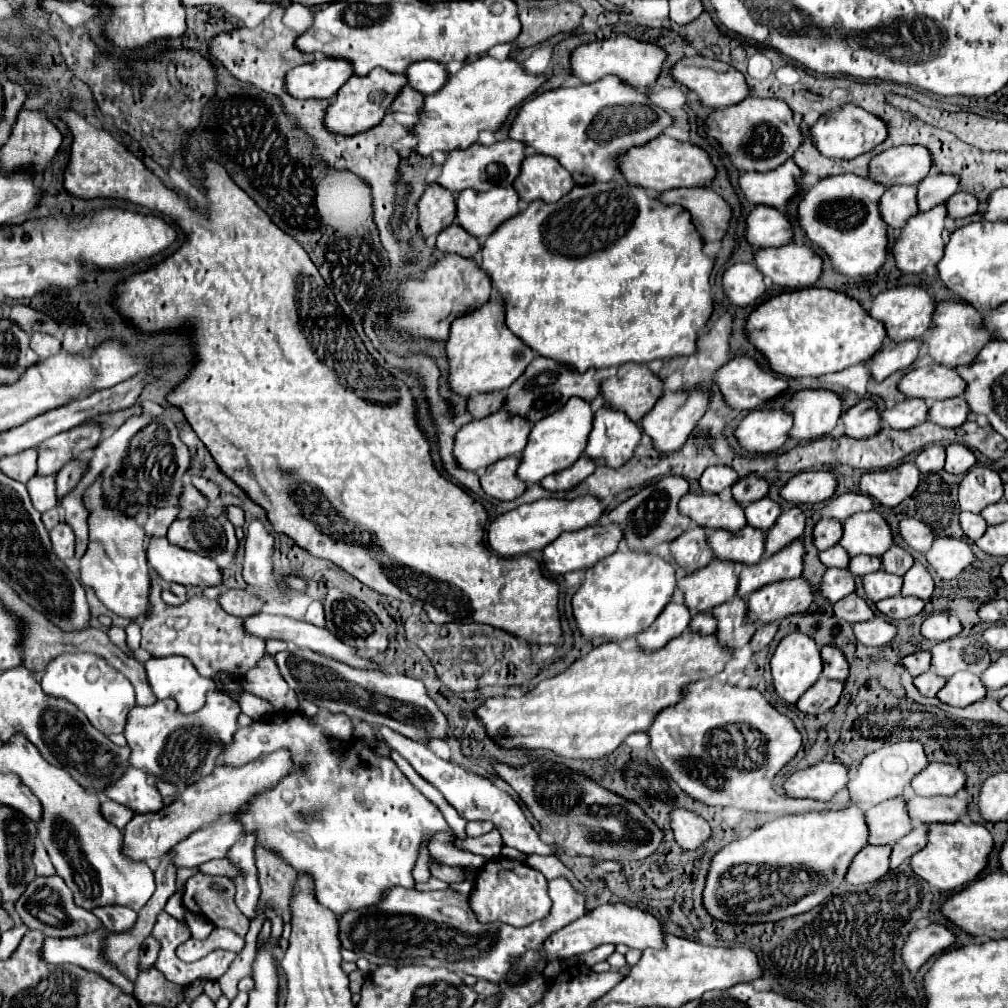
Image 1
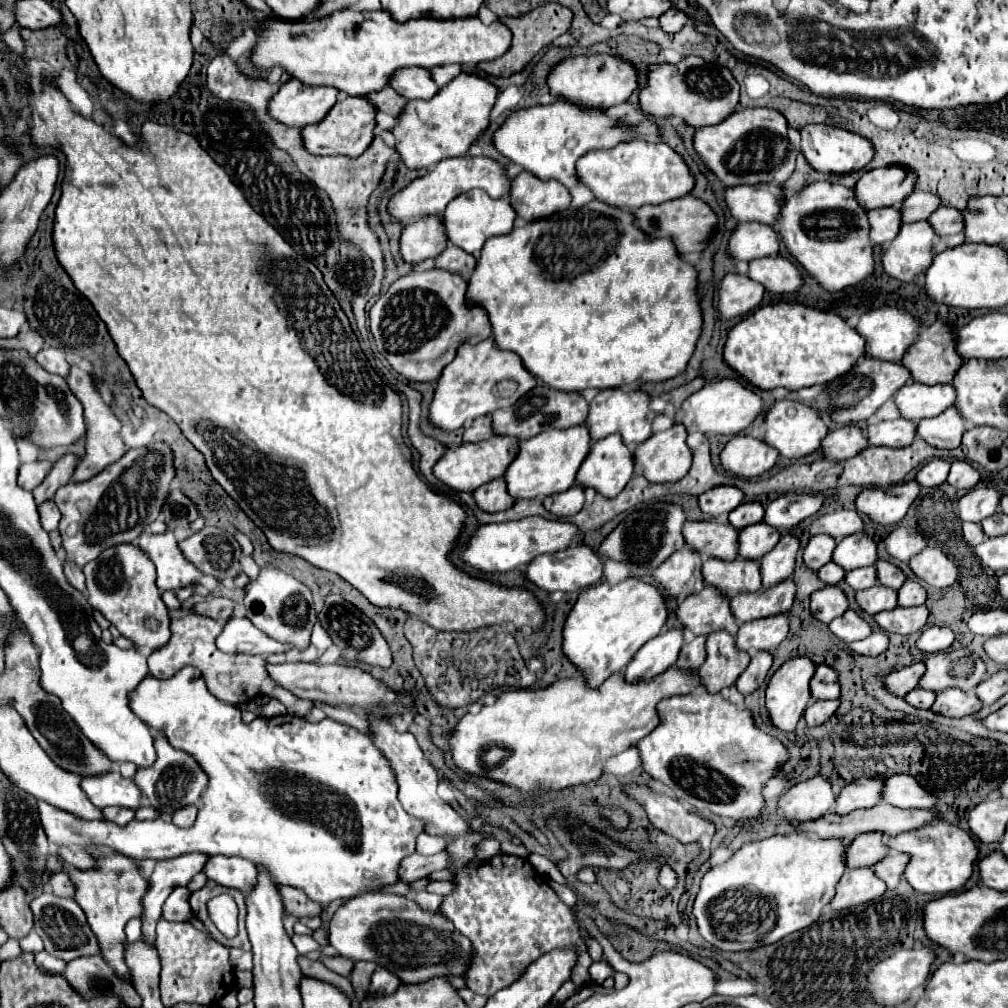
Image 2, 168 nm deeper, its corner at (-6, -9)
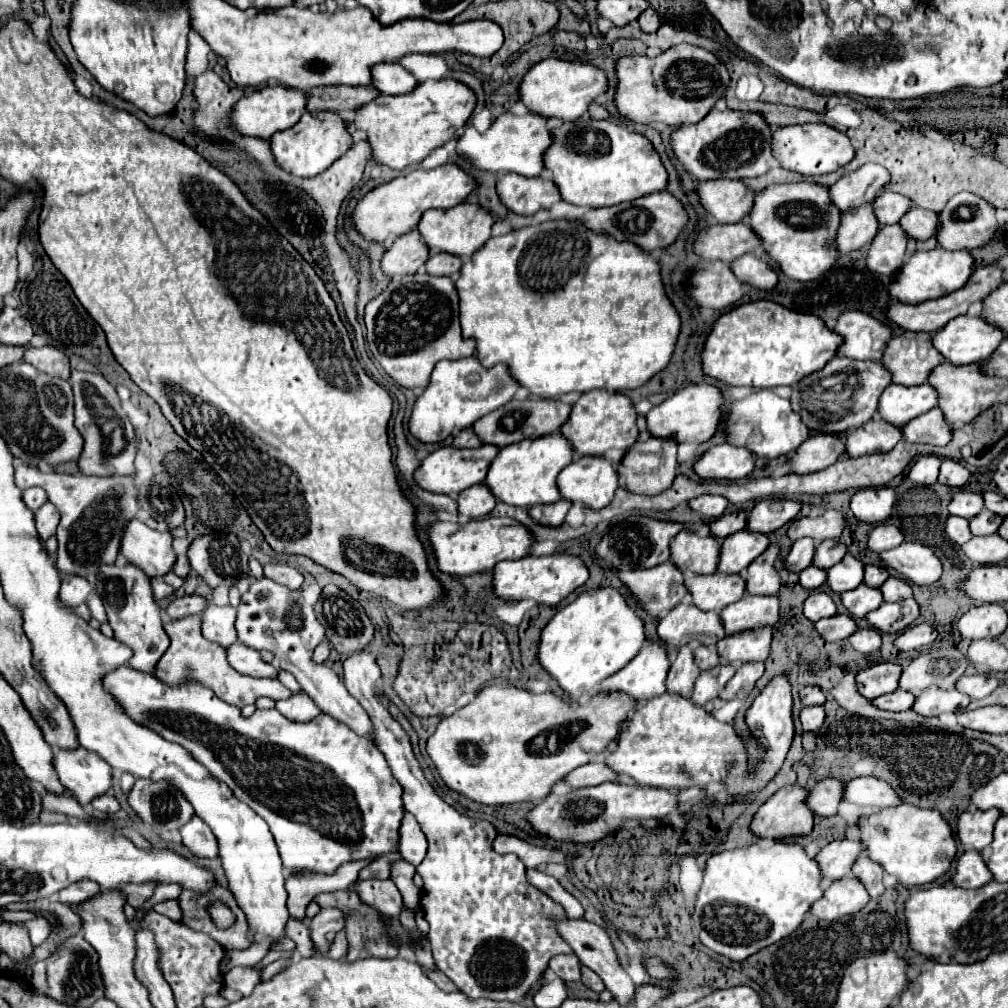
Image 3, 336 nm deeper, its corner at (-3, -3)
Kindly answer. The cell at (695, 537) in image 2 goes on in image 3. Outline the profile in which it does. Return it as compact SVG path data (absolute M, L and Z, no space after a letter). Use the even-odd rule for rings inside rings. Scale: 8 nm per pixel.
M680 530L680 534L672 540L672 546L670 546L670 560L684 572L684 570L690 570L694 574L712 574L716 572L716 566L718 566L718 558L720 558L720 540L714 538L714 536L698 536L690 530Z

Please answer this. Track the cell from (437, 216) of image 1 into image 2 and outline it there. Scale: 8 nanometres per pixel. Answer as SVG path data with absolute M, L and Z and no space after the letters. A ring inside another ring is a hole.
M425 216L423 220L415 220L403 230L399 240L403 260L413 266L427 258L439 256L445 246L447 240L443 236L443 228L439 228L439 216Z

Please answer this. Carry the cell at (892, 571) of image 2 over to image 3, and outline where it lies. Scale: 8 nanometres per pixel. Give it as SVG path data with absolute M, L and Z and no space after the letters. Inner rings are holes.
M868 564L866 566L866 576L864 576L864 584L866 586L872 586L872 588L880 588L886 580L888 580L890 572L882 566L874 566L874 564Z

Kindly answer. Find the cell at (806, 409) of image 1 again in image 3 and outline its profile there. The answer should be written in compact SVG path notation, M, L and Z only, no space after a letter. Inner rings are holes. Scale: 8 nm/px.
M758 390L756 394L734 402L726 424L728 424L726 434L730 444L744 446L756 456L766 456L766 458L792 454L796 452L796 446L800 446L800 442L804 442L810 436L804 422L800 422L800 416L794 414L790 400L776 396L772 390Z

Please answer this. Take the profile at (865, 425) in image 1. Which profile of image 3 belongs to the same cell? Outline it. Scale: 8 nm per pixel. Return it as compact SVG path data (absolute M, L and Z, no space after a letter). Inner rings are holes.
M816 434L800 444L792 456L792 472L808 474L832 466L844 456L844 440L836 434Z

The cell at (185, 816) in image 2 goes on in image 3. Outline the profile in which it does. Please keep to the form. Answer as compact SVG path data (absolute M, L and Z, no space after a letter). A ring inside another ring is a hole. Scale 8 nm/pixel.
M194 816L190 818L188 824L184 824L180 828L182 834L182 842L184 846L198 858L208 858L208 860L216 860L218 856L218 846L216 846L216 836L212 834L212 830L208 830L208 824Z

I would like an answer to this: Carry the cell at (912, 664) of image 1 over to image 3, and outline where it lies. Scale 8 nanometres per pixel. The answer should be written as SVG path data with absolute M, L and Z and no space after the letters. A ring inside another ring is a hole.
M876 664L856 674L856 684L862 696L874 700L882 694L894 692L898 688L898 680L902 674L900 664Z

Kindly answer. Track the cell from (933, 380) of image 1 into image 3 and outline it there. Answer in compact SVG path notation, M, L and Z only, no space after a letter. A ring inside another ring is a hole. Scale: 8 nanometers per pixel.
M928 382L914 388L890 384L880 396L878 412L886 422L904 426L912 418L932 410L934 406L936 406L936 392L932 390L932 386L928 386Z

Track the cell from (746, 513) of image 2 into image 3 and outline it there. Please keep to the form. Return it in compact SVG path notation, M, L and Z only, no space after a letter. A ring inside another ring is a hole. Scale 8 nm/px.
M736 510L736 512L724 514L724 516L716 518L716 520L712 520L710 534L712 536L716 534L716 538L726 538L726 536L730 536L730 534L746 528L746 524L748 524L746 518L748 518L748 512L744 512L744 510Z

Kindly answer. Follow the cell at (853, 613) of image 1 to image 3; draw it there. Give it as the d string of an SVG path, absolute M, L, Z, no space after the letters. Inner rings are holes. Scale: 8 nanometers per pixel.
M834 614L830 618L818 620L816 624L816 632L826 640L826 642L836 642L836 640L844 640L848 638L858 626L854 622L852 616L848 614Z

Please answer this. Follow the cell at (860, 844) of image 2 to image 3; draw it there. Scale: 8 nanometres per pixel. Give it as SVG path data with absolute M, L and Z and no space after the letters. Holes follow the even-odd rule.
M844 838L826 844L818 852L816 862L820 864L820 870L824 872L826 880L838 880L852 874L852 866L862 852L864 852L864 844L860 840Z

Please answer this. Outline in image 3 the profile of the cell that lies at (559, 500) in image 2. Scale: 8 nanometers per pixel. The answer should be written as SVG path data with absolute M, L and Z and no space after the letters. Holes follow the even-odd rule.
M560 500L560 502L554 502L552 506L532 506L530 508L530 516L540 522L540 524L546 524L546 526L560 526L570 510L572 502L568 500Z

